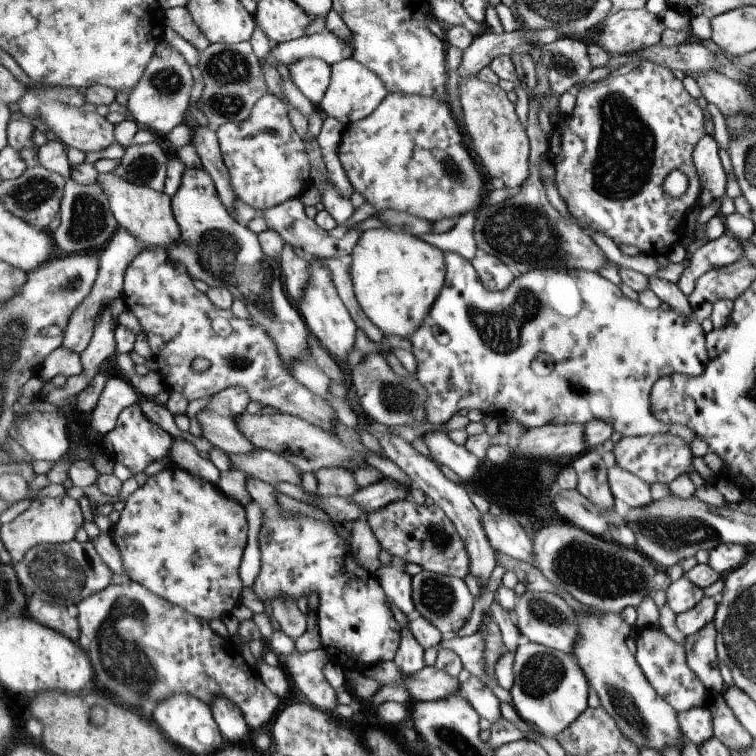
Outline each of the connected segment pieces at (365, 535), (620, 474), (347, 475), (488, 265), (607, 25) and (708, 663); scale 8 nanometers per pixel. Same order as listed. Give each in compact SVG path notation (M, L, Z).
M365 516L353 521L353 534L351 534L351 552L357 558L357 562L367 568L374 575L381 568L382 543L379 542L370 522Z
M618 464L608 469L609 484L617 500L622 500L625 509L641 508L653 502L651 486L631 471Z
M323 468L315 476L318 495L351 498L360 489L354 471L344 468Z
M479 252L471 262L489 291L505 290L517 277L507 263L489 253Z
M647 7L614 11L603 24L597 44L611 56L637 52L660 42L663 29L662 19Z
M713 623L705 624L701 630L685 636L685 660L697 680L704 684L707 691L721 693L723 686L719 670L715 666L717 653L715 652L715 629Z

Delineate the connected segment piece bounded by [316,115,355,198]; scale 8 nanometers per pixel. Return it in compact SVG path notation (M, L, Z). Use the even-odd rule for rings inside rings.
M327 115L323 119L322 128L316 140L320 145L327 176L333 180L333 184L337 184L343 198L350 198L351 194L355 192L355 188L349 182L349 176L339 158L339 146L341 146L345 128L346 125L339 122L338 118Z

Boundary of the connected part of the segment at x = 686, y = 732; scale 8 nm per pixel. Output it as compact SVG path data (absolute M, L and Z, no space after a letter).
M705 705L685 710L685 712L676 712L676 717L682 734L695 746L711 738L713 717Z

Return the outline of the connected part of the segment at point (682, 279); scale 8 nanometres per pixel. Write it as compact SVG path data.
M727 233L721 234L719 238L707 241L697 250L692 251L689 264L681 272L675 284L677 288L687 296L693 290L696 278L715 268L729 266L743 258L743 246Z

